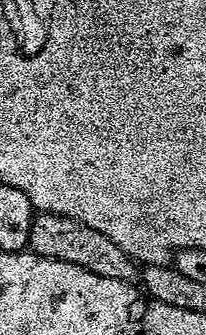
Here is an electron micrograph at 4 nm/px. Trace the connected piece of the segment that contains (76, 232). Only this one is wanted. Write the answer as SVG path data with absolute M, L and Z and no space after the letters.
M38 212L31 223L29 249L41 257L50 257L56 261L75 263L87 271L107 279L119 279L130 283L136 282L139 269L133 258L128 257L119 247L119 243L111 243L111 239L103 231L95 231L95 227L87 227L72 217L64 217L59 212Z

